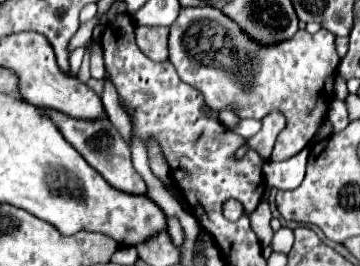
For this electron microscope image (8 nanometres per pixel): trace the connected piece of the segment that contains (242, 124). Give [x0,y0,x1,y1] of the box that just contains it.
[232,120,260,138]

